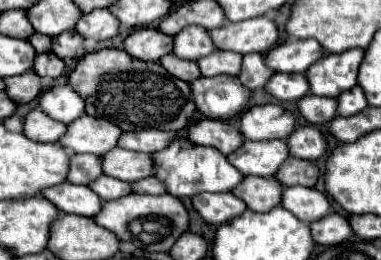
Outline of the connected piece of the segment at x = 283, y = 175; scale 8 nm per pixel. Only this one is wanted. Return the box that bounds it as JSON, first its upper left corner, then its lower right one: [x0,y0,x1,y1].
[275,158,319,186]

